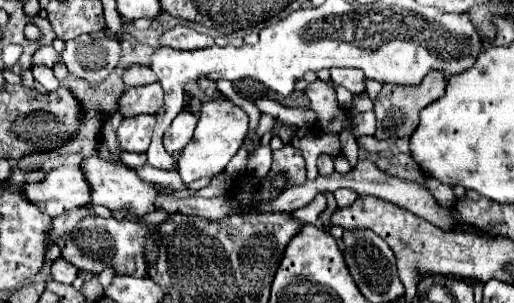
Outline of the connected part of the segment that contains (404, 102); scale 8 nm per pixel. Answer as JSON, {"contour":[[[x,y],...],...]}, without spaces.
{"contour":[[[430,70],[424,80],[418,86],[396,86],[396,84],[384,84],[378,100],[374,102],[374,114],[378,118],[378,130],[376,138],[388,138],[388,136],[410,136],[418,126],[418,112],[432,104],[434,100],[442,98],[446,90],[446,78],[440,70]]]}

